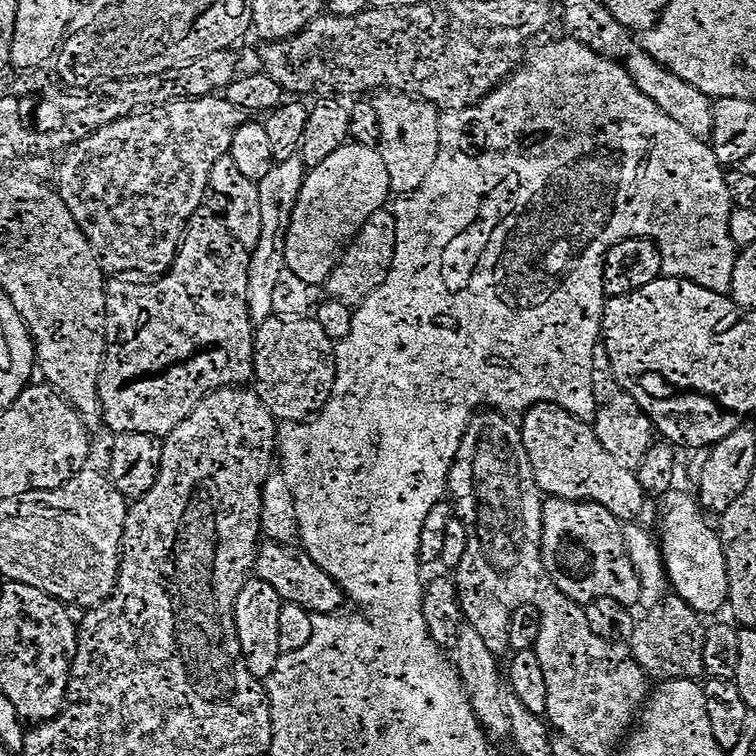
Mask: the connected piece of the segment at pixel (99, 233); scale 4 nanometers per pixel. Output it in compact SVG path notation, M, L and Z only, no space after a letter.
M202 96L196 99L174 100L157 108L137 110L127 114L120 120L105 123L97 132L89 131L84 140L72 145L67 161L62 162L62 172L58 176L58 193L66 206L66 210L70 210L74 222L78 222L82 234L96 251L97 257L102 258L105 265L113 264L116 268L137 268L138 271L145 272L148 278L163 276L171 268L177 254L180 252L180 245L184 239L185 232L188 230L188 223L190 223L193 216L201 211L200 203L203 200L205 203L206 197L209 195L208 179L214 162L231 149L232 135L238 131L241 124L245 123L245 120L245 113L223 98Z

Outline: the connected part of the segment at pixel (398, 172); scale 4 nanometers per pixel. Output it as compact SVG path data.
M381 91L374 103L378 110L378 122L382 129L382 155L388 177L392 183L391 191L396 194L410 194L410 186L415 191L420 188L427 175L424 160L436 158L440 149L440 117L442 112L434 104L410 96L399 95L393 91Z

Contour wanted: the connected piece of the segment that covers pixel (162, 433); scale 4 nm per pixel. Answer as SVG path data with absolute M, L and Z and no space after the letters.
M225 340L210 346L192 348L192 352L188 352L188 356L180 356L180 360L152 360L152 352L148 352L148 348L140 348L140 358L136 358L136 374L120 374L120 386L112 386L110 392L114 392L114 396L110 400L106 394L100 394L102 392L102 374L106 374L104 372L106 363L103 362L98 366L98 378L94 392L99 407L102 409L104 422L115 435L140 433L166 438L193 413L193 410L209 393L222 388L249 385L254 378L253 351L254 346L251 341L240 343Z

